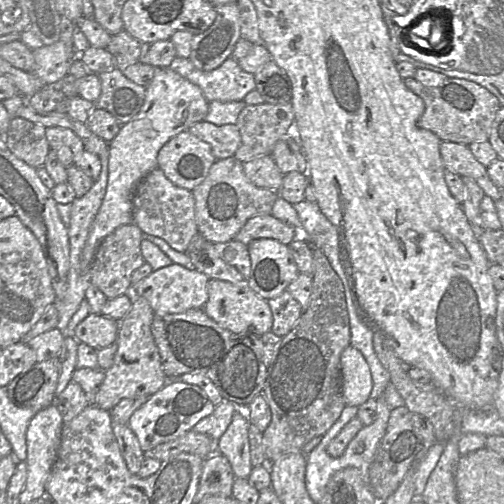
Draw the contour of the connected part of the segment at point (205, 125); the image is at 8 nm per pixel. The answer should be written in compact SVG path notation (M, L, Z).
M200 121L190 126L188 131L210 145L216 160L234 156L241 144L236 124L217 126L207 121Z

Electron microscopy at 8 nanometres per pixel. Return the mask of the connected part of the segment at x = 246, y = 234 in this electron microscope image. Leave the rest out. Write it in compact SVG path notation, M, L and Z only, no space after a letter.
M266 214L248 219L234 239L248 245L254 239L270 238L289 245L295 235L296 229L293 226Z

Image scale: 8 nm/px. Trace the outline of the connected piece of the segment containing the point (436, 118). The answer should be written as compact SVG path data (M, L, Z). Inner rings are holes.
M450 77L438 87L426 87L415 78L404 79L404 83L421 97L425 104L425 110L417 121L418 128L432 131L441 141L468 146L489 139L495 115L501 104L485 87L470 80Z

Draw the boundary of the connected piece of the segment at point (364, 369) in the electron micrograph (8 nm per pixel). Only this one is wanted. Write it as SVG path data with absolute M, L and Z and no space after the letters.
M348 346L340 356L342 393L346 406L359 407L370 398L371 371L362 353Z

